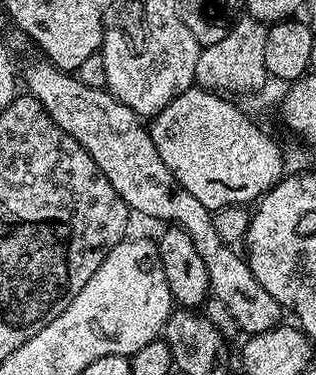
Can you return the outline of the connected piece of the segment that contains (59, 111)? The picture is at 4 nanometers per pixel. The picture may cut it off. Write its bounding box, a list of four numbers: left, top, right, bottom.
[23,58,283,336]

